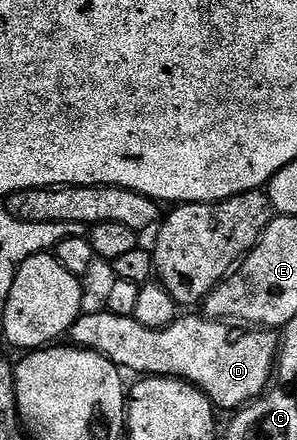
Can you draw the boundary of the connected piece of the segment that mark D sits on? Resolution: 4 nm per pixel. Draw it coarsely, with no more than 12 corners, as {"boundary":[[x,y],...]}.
{"boundary":[[86,311],[69,344],[189,381],[219,410],[266,392],[280,337],[179,315]]}

